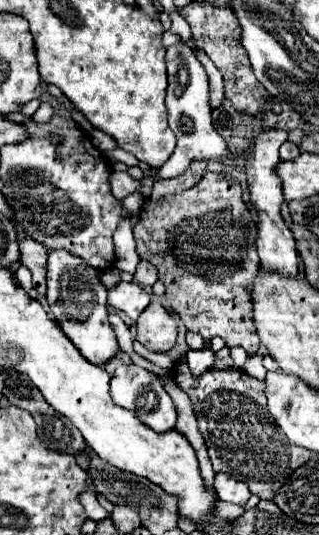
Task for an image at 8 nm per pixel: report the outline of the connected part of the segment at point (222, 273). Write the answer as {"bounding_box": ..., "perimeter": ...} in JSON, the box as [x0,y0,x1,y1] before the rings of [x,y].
{"bounding_box":[134,170,260,354],"perimeter":[[[206,170],[200,182],[174,196],[166,196],[158,204],[144,206],[138,224],[134,226],[136,238],[136,252],[140,260],[148,260],[160,272],[160,282],[166,286],[164,300],[166,304],[182,318],[184,326],[192,332],[202,334],[204,340],[214,336],[224,338],[226,346],[242,346],[248,354],[256,354],[260,348],[258,332],[254,330],[252,322],[252,296],[250,296],[250,282],[256,278],[260,260],[256,254],[256,236],[258,226],[252,220],[248,206],[242,202],[242,188],[240,184],[216,172]]]}

